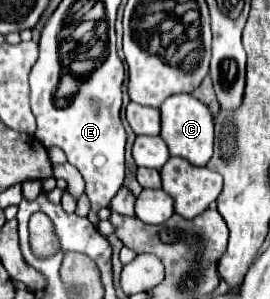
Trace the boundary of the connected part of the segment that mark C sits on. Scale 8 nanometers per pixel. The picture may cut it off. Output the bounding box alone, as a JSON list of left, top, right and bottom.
[161,95,213,165]

